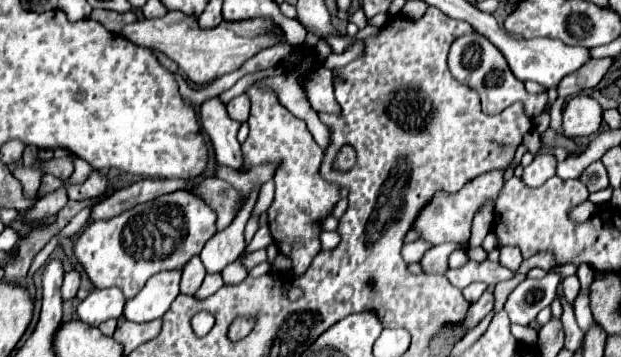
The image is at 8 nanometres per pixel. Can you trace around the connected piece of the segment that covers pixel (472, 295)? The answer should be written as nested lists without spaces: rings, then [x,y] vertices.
[[[477,282],[477,284],[469,284],[469,286],[463,290],[463,296],[465,296],[467,302],[475,302],[485,290],[487,290],[485,284],[479,284],[479,282]]]

